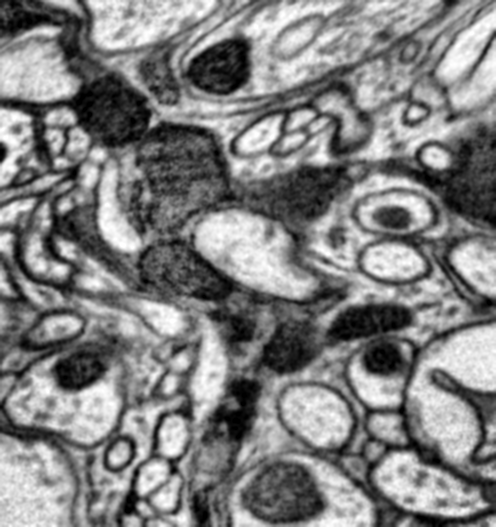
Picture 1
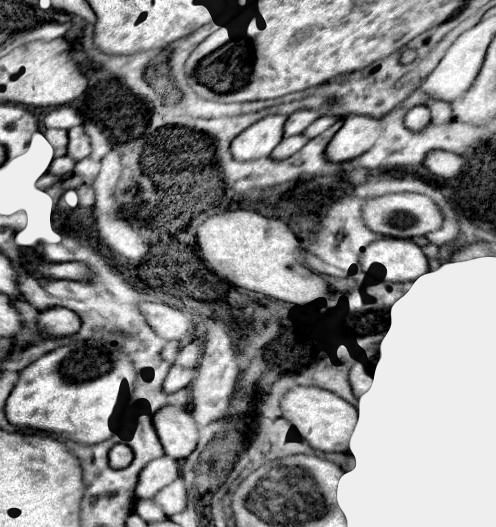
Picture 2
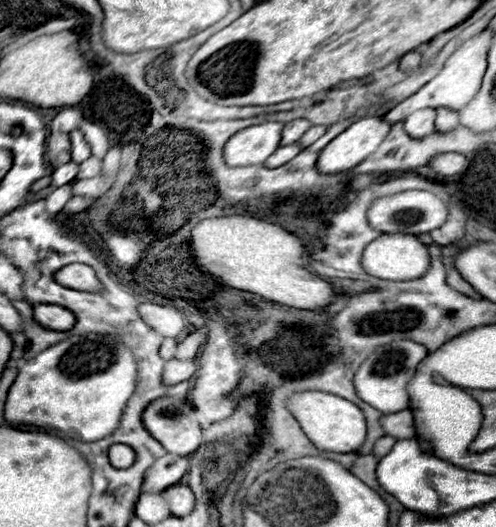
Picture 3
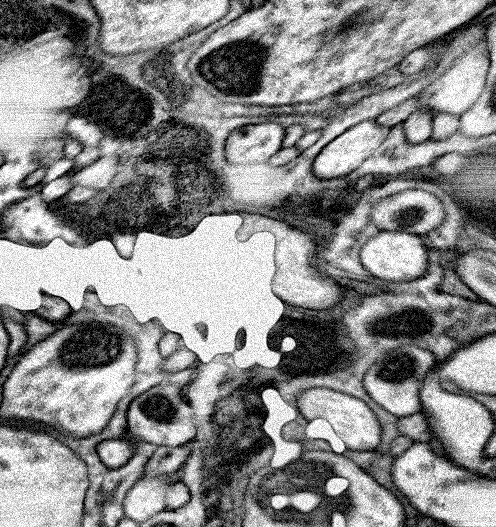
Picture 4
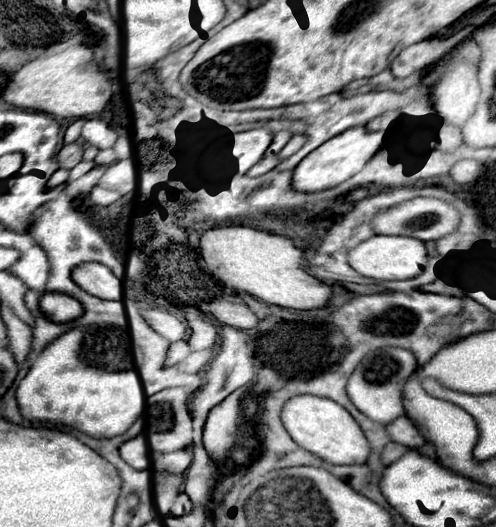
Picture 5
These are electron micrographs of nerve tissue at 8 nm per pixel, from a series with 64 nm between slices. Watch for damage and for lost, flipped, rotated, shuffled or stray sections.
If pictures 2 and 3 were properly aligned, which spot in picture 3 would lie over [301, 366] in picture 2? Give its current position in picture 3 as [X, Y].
[303, 366]

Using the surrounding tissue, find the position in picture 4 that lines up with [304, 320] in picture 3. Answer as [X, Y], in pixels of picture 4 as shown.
[306, 316]

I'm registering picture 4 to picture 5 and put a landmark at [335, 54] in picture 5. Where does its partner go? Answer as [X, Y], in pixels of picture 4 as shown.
[333, 61]

